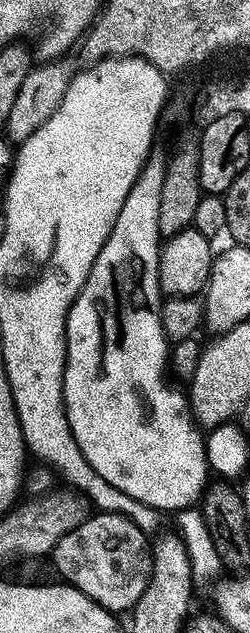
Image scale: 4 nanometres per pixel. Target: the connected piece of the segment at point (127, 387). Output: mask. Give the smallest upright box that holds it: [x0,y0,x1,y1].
[62,150,208,514]

